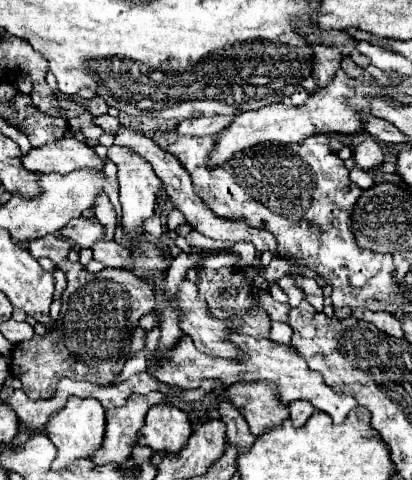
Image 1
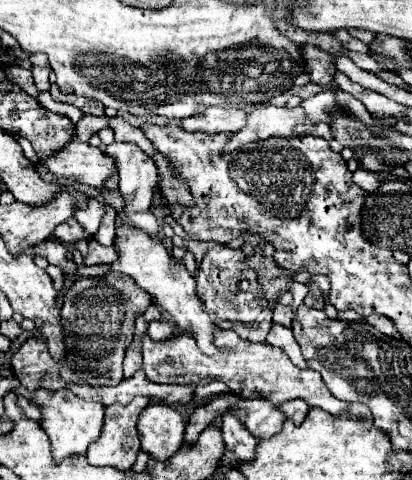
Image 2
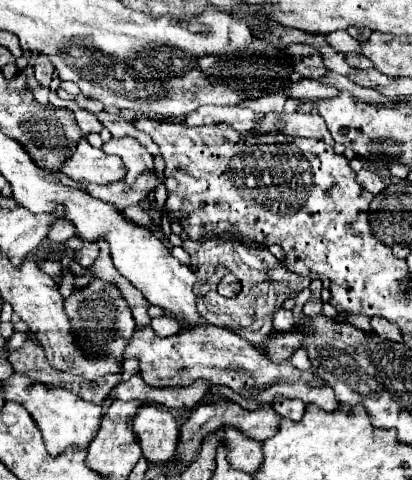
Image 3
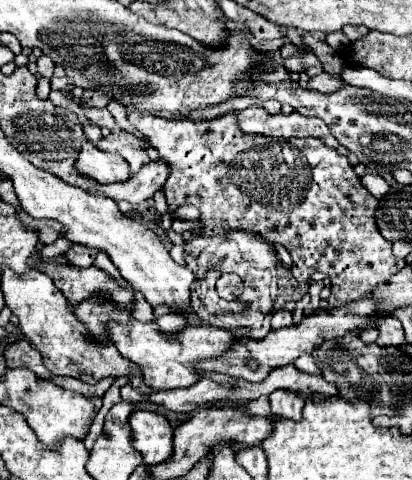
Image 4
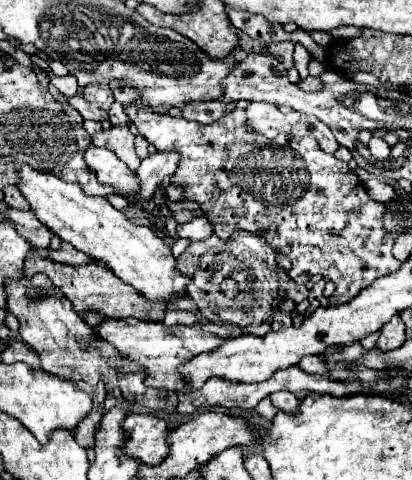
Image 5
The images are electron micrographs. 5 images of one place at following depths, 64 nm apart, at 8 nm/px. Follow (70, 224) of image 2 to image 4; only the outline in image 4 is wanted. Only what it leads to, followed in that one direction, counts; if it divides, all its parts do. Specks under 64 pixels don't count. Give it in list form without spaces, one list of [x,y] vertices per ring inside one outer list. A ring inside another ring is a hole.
[[[22,210],[16,212],[16,216],[20,216],[20,220],[28,224],[28,228],[36,228],[36,232],[40,232],[40,244],[52,244],[60,236],[60,224],[54,220],[36,220]]]

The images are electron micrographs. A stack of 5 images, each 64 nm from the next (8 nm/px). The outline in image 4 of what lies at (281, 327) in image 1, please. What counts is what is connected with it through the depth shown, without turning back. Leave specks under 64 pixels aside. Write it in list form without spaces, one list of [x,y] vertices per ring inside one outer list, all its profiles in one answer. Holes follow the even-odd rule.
[[[302,354],[302,356],[294,362],[294,366],[296,366],[298,370],[306,372],[306,374],[322,374],[322,370],[316,366],[316,362],[314,362],[314,358],[312,358],[310,354]]]

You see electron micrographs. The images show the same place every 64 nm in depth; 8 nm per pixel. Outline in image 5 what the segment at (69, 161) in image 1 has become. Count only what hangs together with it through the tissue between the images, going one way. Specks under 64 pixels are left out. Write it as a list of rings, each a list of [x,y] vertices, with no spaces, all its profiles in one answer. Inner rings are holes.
[[[90,146],[84,158],[86,158],[86,164],[96,172],[100,184],[108,184],[116,188],[124,198],[136,196],[136,188],[140,188],[136,174],[122,160],[118,160],[114,152]]]

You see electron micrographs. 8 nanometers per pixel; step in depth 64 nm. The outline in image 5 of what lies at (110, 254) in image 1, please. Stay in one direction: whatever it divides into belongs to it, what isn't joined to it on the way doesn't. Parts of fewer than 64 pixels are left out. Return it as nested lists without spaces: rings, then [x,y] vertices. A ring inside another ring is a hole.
[[[62,242],[62,246],[58,250],[50,250],[48,258],[52,258],[54,262],[66,262],[66,264],[92,262],[92,258],[88,258],[84,252],[78,252],[72,244],[66,244],[66,242]]]

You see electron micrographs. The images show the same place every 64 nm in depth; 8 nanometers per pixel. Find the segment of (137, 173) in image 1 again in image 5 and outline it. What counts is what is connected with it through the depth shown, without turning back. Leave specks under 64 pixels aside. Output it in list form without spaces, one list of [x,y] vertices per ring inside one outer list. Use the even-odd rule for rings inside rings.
[[[112,126],[108,130],[100,130],[96,136],[92,136],[92,144],[112,150],[122,162],[126,162],[130,170],[138,170],[140,158],[134,152],[134,136],[130,134],[128,126]]]

